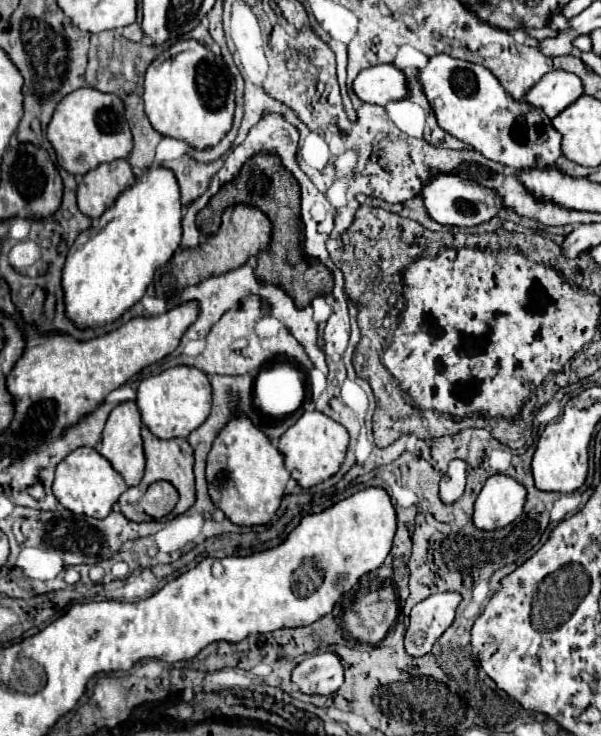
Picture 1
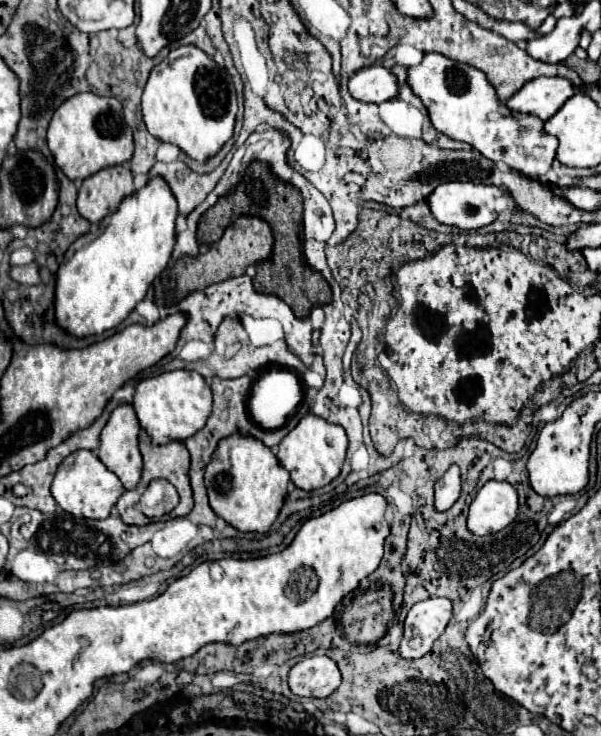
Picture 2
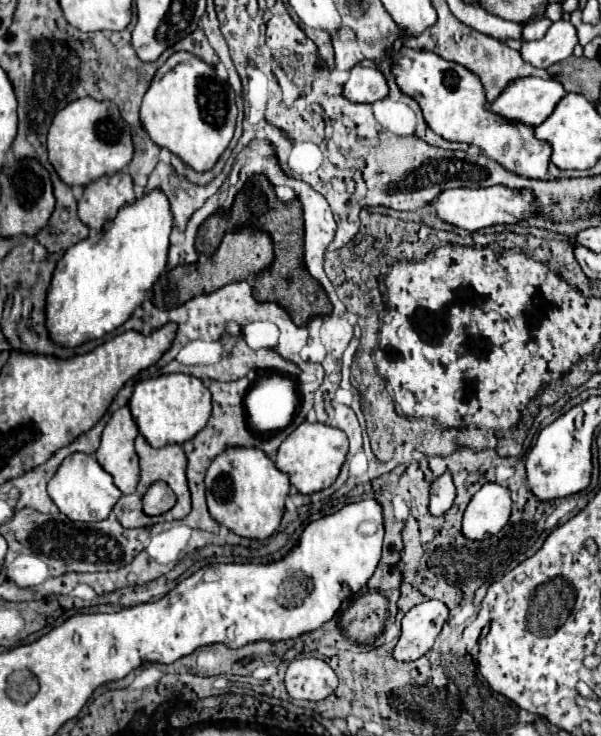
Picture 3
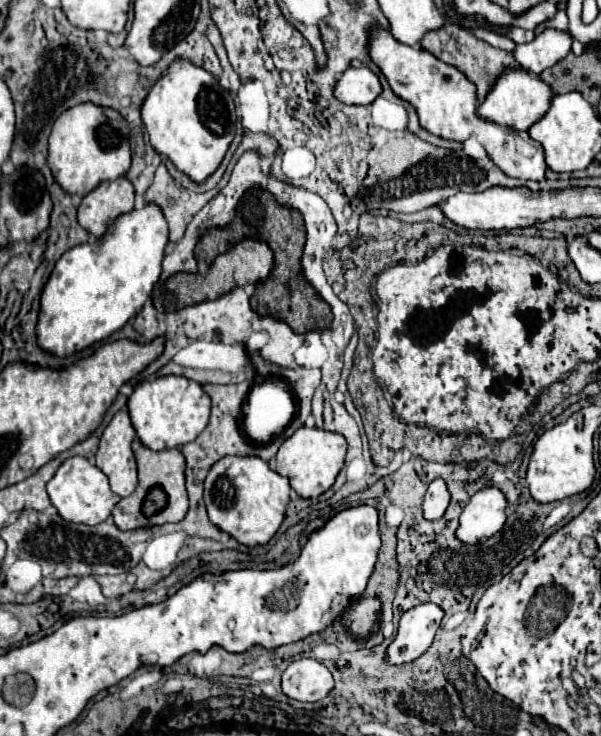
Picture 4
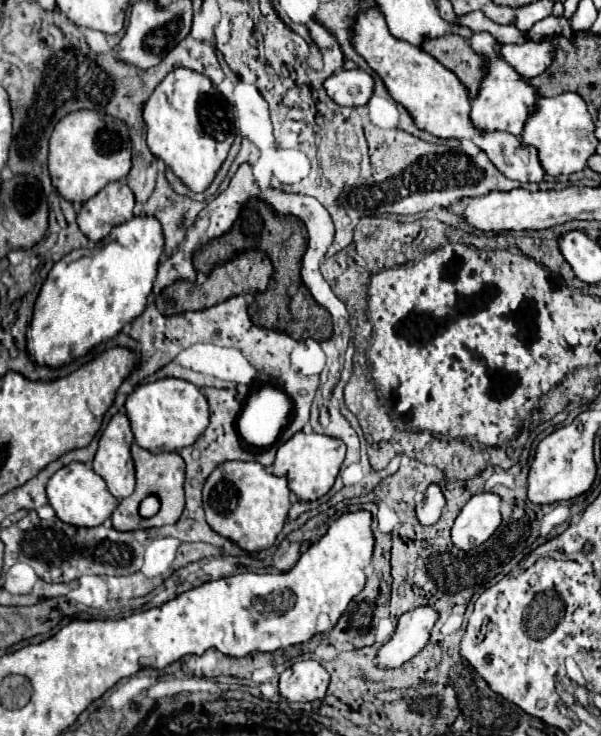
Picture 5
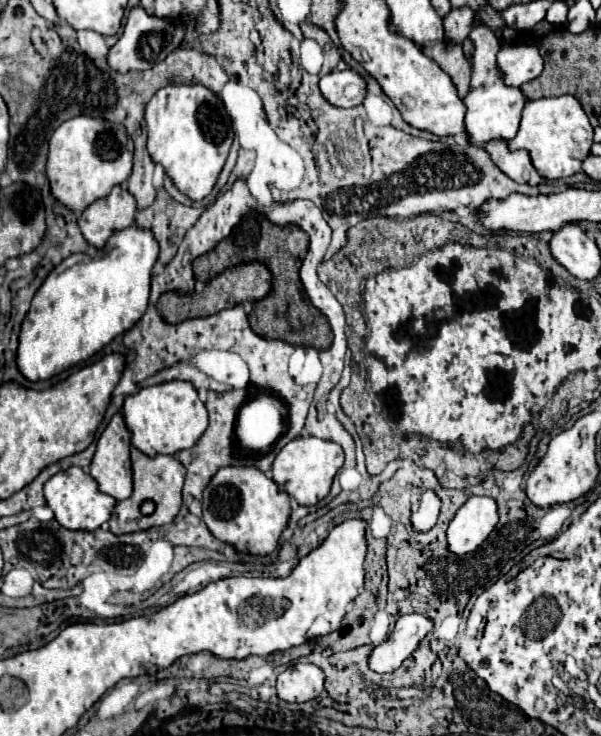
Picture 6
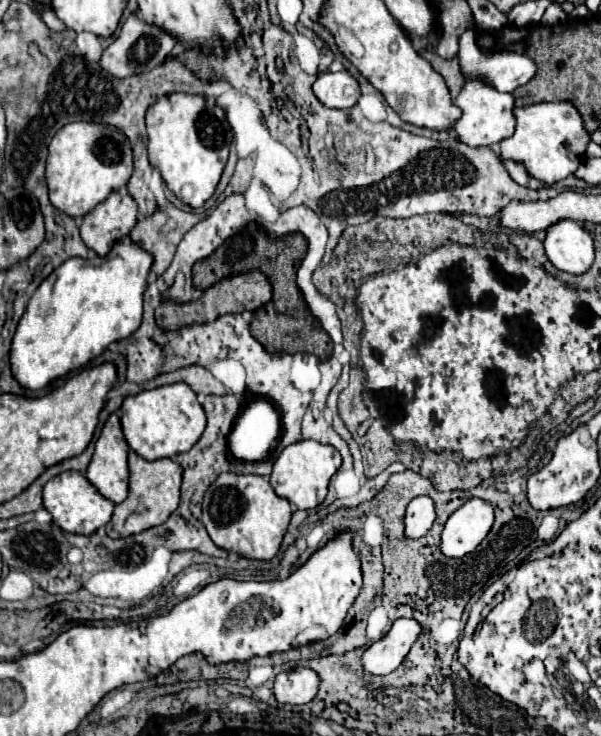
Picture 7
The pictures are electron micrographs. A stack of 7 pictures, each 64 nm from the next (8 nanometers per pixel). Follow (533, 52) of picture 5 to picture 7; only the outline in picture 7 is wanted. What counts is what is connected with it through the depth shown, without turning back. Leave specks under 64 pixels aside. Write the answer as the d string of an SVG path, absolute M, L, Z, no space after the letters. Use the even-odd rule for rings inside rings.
M470 26L462 36L460 36L460 52L458 52L458 62L460 62L460 72L464 74L466 80L472 80L472 78L480 78L484 82L488 82L488 86L500 90L500 92L512 92L516 90L518 86L526 84L534 72L536 72L536 66L534 62L524 56L524 54L516 54L516 52L496 52L492 56L486 56L484 52L478 50L476 46L476 36L474 36L474 26Z

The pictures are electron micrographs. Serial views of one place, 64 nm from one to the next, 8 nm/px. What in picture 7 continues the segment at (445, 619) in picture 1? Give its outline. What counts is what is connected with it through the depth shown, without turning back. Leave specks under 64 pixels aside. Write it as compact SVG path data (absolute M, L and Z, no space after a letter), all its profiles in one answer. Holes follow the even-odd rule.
M398 618L384 638L372 642L364 650L362 654L364 670L374 676L386 676L394 672L400 666L400 662L406 658L420 630L422 628L414 618Z

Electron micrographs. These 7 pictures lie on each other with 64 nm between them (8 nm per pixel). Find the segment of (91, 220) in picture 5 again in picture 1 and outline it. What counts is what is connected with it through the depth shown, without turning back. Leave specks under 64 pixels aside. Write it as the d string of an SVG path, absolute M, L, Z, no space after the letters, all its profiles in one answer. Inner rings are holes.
M114 160L90 170L78 184L78 208L88 218L100 218L116 198L134 184L132 168L126 160Z

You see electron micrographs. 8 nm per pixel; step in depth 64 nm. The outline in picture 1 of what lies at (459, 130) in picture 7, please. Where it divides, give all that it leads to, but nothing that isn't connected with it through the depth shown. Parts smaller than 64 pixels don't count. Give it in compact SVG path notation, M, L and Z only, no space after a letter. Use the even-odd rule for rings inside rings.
M554 70L540 78L540 82L536 82L536 86L524 94L522 102L528 102L530 106L536 106L548 114L548 118L554 118L582 94L584 90L578 76L564 70Z

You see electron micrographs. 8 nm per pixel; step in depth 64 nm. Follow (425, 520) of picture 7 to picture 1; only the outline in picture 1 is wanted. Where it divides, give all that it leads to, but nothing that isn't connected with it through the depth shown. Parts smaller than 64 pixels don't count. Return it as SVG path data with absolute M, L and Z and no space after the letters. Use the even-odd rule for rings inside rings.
M452 460L446 474L440 480L440 500L444 504L454 504L462 494L466 486L466 464L462 460Z

